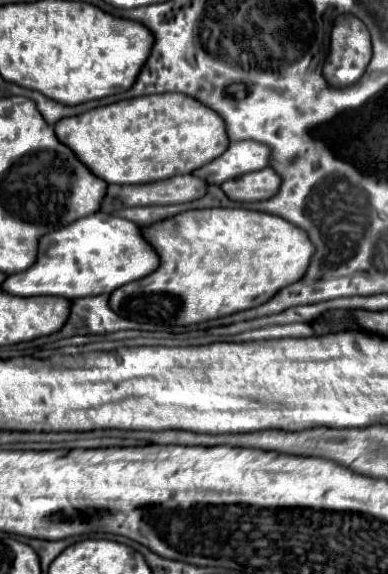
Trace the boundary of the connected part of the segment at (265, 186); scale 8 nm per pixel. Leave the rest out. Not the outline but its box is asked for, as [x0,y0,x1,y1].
[220,167,282,201]

